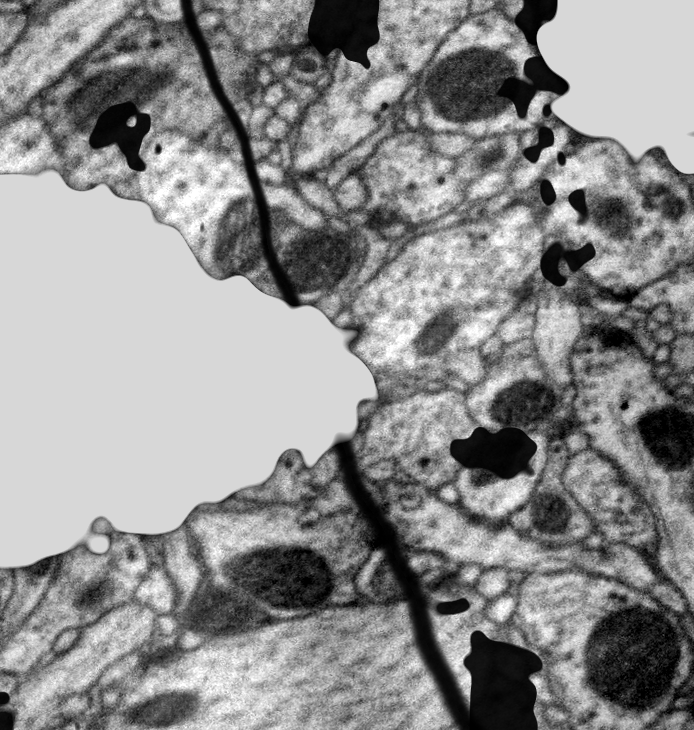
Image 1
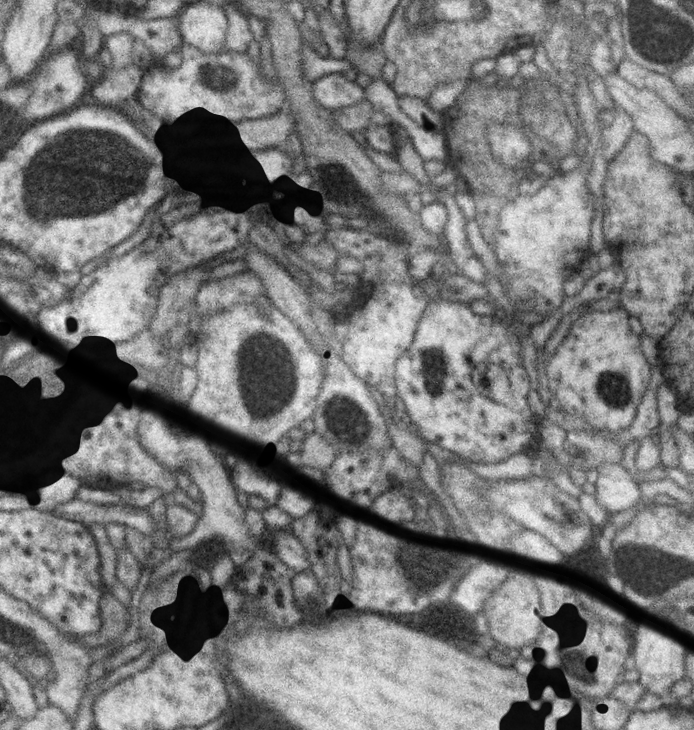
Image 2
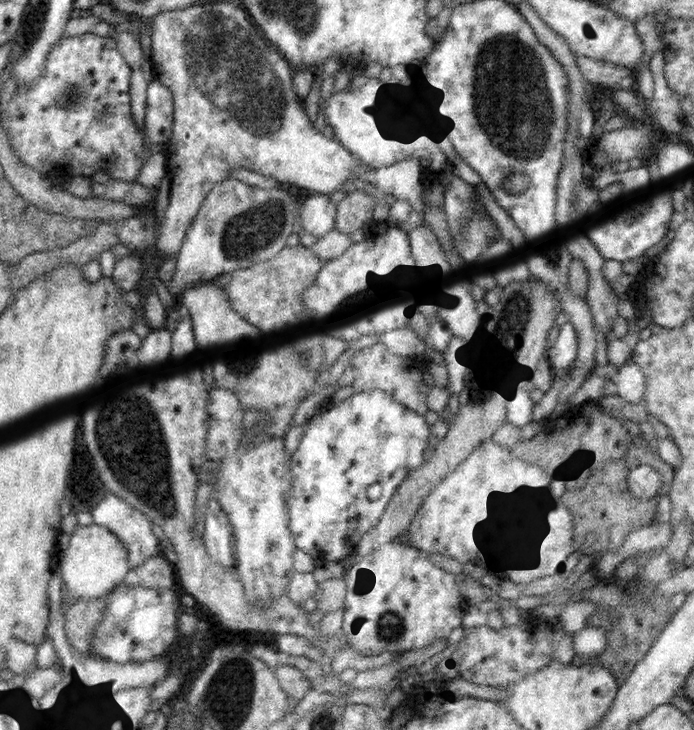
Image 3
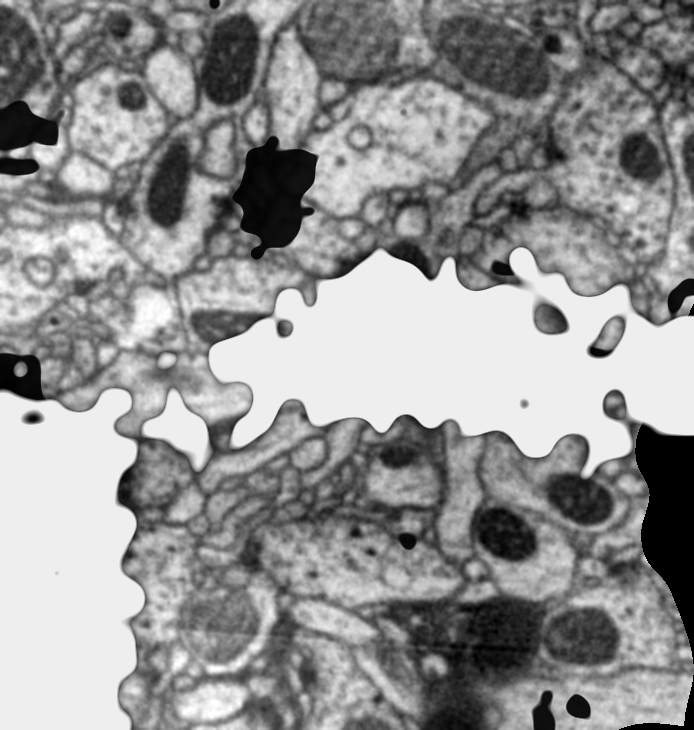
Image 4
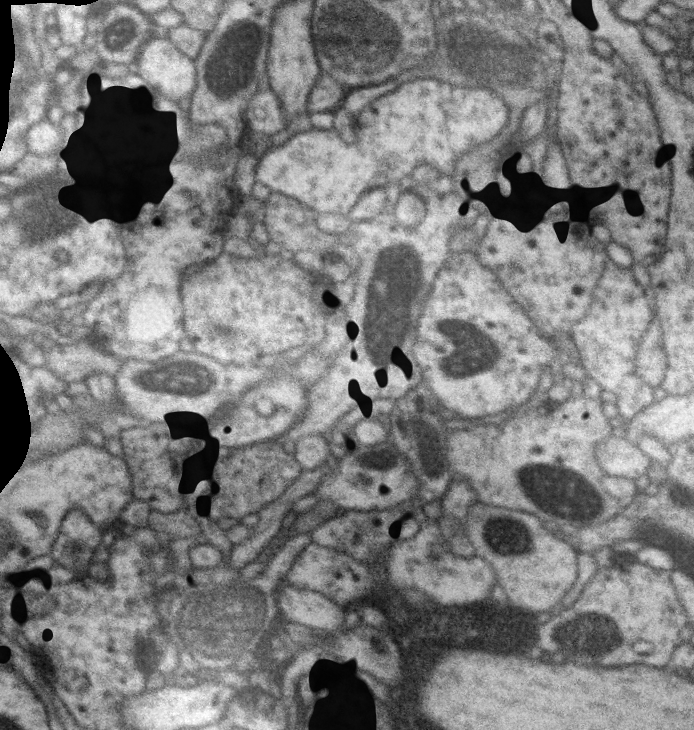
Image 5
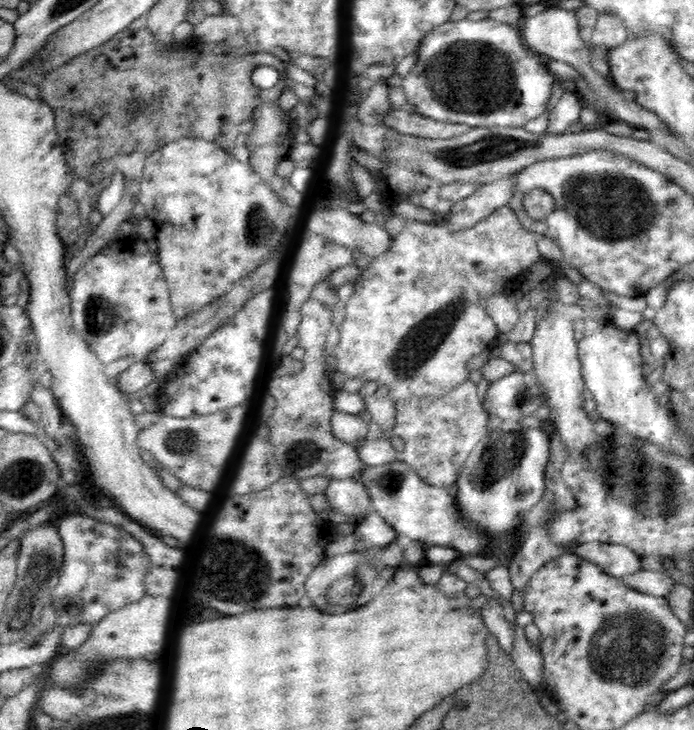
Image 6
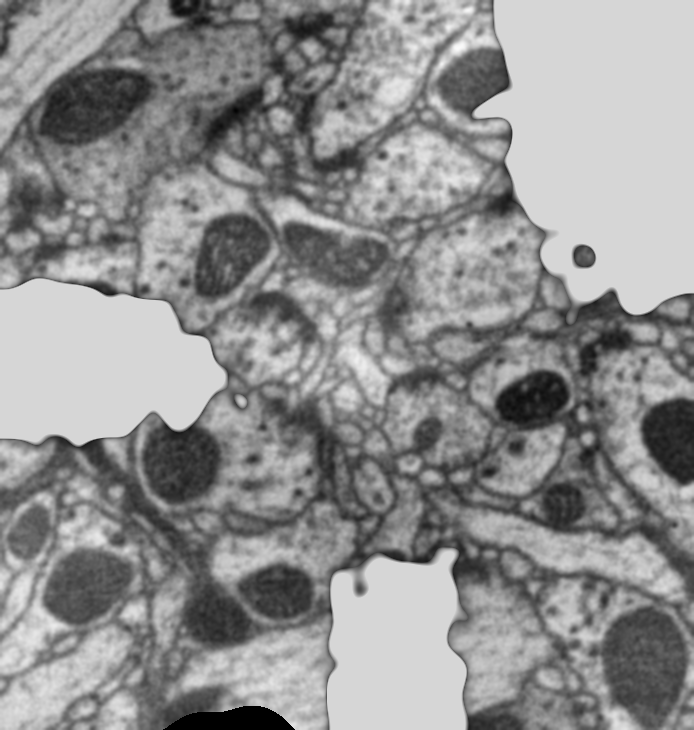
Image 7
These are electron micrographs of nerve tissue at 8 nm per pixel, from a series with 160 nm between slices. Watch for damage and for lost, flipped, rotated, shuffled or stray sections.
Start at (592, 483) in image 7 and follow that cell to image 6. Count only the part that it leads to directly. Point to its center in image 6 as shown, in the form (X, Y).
(538, 549)

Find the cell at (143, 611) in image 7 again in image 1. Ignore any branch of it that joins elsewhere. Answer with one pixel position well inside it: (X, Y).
(156, 590)

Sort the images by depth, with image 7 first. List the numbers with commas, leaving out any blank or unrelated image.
7, 1, 6, 3, 2, 5, 4

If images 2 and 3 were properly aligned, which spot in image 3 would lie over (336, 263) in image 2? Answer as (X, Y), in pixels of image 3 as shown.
(449, 315)

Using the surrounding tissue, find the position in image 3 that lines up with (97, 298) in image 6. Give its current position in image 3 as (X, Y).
(414, 623)

